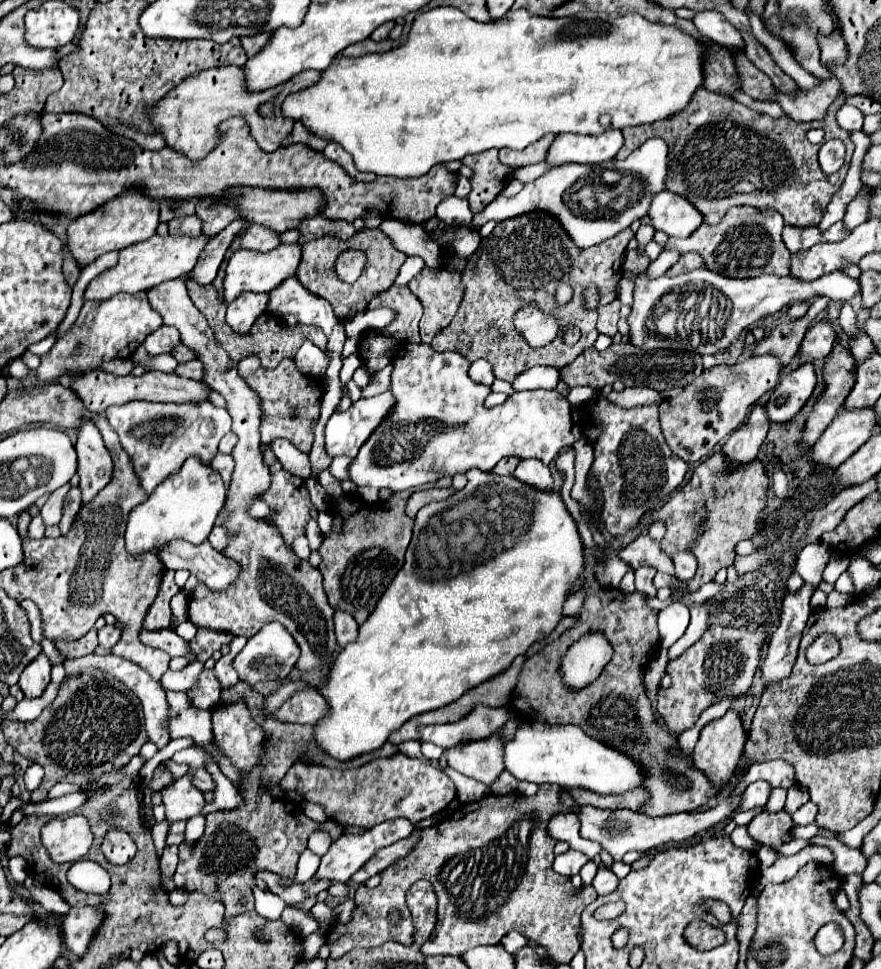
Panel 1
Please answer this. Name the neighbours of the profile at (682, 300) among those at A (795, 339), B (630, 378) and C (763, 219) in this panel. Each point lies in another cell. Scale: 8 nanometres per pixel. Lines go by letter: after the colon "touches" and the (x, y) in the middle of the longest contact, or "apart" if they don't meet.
A: touches (819, 297)
B: touches (664, 348)
C: touches (743, 278)

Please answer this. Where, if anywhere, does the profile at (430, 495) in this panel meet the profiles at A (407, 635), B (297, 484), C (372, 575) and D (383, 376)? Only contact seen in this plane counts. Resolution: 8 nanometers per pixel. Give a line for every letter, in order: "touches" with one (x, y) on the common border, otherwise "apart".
A: touches (432, 502)
B: apart
C: touches (406, 506)
D: apart

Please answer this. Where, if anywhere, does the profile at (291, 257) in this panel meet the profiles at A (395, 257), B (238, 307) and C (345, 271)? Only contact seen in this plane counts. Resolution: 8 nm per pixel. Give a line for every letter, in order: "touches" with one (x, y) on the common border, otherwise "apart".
A: touches (300, 259)
B: touches (247, 291)
C: apart

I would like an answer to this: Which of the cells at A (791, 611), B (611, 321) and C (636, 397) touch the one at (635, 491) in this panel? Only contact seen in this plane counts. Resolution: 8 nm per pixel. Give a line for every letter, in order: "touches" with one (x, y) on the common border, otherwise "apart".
A: apart
B: apart
C: touches (630, 407)

